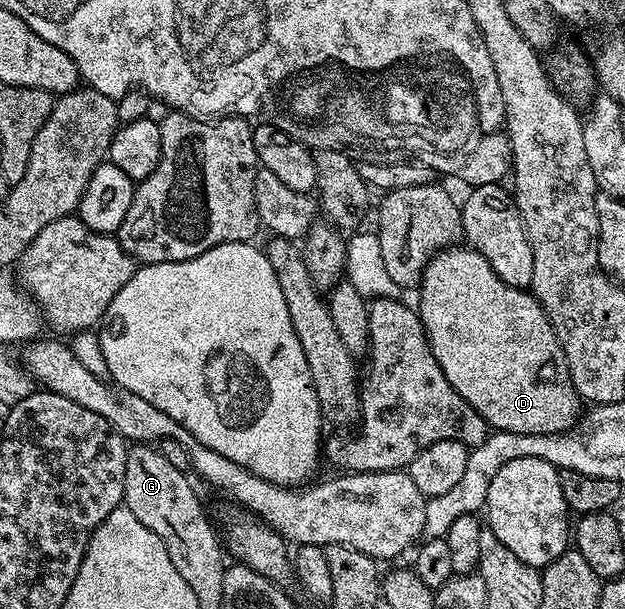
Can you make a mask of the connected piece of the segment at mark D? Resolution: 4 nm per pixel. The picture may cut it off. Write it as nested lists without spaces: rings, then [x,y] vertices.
[[[470,247],[444,249],[436,257],[432,257],[423,272],[423,280],[419,282],[417,292],[419,292],[417,312],[423,324],[423,329],[427,333],[427,342],[431,345],[433,355],[445,375],[445,379],[449,379],[453,391],[457,391],[457,395],[461,395],[461,399],[465,399],[465,403],[469,403],[469,407],[473,407],[473,411],[477,411],[477,415],[481,415],[481,419],[485,419],[492,430],[500,433],[549,435],[550,433],[564,433],[566,429],[572,429],[575,422],[581,416],[581,408],[579,409],[579,405],[581,406],[579,390],[571,384],[565,351],[561,347],[561,343],[557,339],[557,335],[553,331],[549,319],[545,315],[545,311],[534,293],[526,289],[511,287],[509,283],[502,281],[497,275],[497,271],[489,265],[489,259],[485,259],[485,255],[481,255]]]

